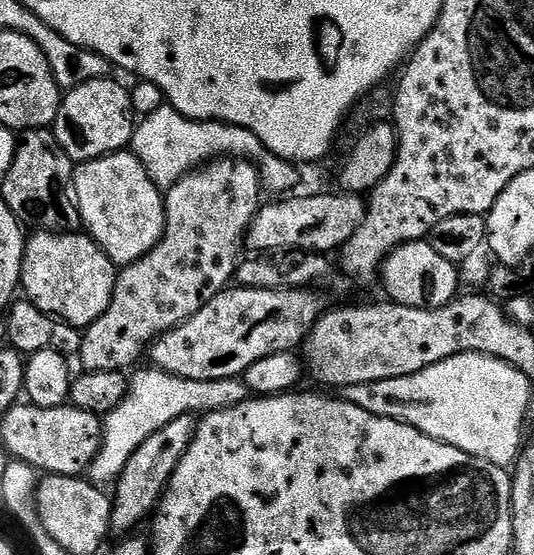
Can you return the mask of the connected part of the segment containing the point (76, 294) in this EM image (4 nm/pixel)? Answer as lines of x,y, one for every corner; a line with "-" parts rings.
37,230
32,234
26,239
21,262
19,288
24,299
78,330
88,328
107,310
118,269
88,234
56,230

